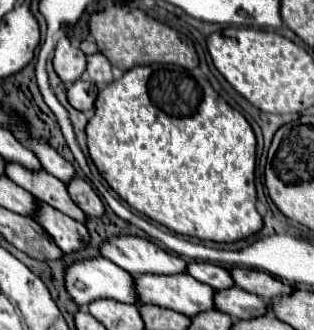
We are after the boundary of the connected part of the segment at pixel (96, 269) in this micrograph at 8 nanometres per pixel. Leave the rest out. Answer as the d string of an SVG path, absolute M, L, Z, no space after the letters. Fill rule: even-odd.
M101 256L75 260L73 264L67 266L67 272L65 272L65 290L79 308L85 308L89 302L99 300L99 298L113 298L113 300L127 302L127 304L137 304L133 286L135 286L135 282L129 272L123 272L117 264L113 264L111 260L101 258Z

